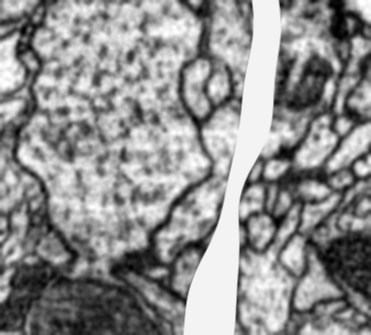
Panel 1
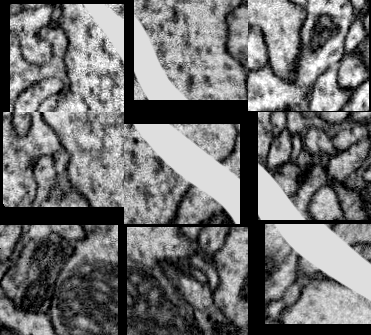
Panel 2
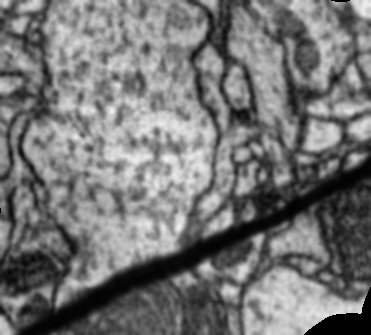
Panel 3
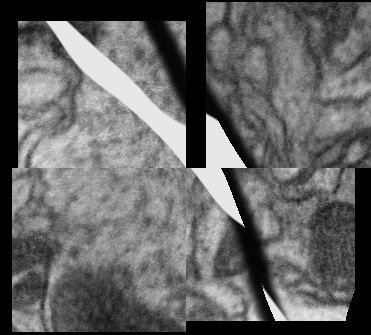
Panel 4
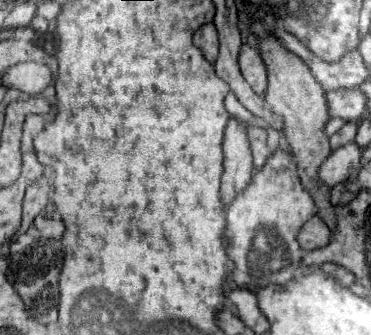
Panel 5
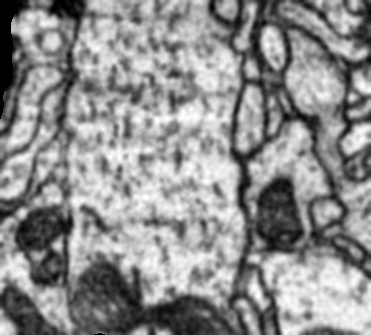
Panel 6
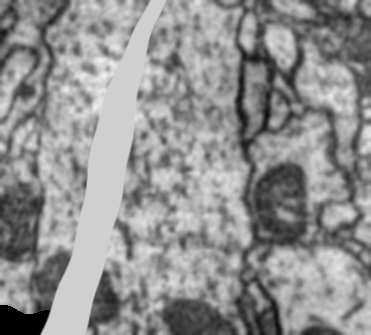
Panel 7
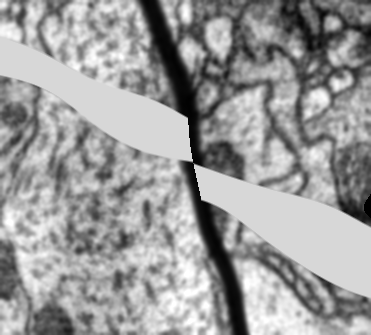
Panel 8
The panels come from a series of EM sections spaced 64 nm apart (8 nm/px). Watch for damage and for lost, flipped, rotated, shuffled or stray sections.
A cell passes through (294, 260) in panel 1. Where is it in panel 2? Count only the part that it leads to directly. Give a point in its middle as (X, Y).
(325, 208)

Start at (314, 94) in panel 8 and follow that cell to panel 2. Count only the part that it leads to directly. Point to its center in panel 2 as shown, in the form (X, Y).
(340, 166)

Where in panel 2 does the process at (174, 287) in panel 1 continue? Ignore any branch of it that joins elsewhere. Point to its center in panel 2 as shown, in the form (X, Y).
(213, 237)

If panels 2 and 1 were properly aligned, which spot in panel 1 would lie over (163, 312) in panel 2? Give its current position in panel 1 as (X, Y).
(138, 329)

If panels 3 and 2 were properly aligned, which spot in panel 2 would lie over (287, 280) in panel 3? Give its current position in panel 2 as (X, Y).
(326, 287)

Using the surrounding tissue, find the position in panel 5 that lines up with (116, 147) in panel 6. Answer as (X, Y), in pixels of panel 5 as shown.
(105, 179)

